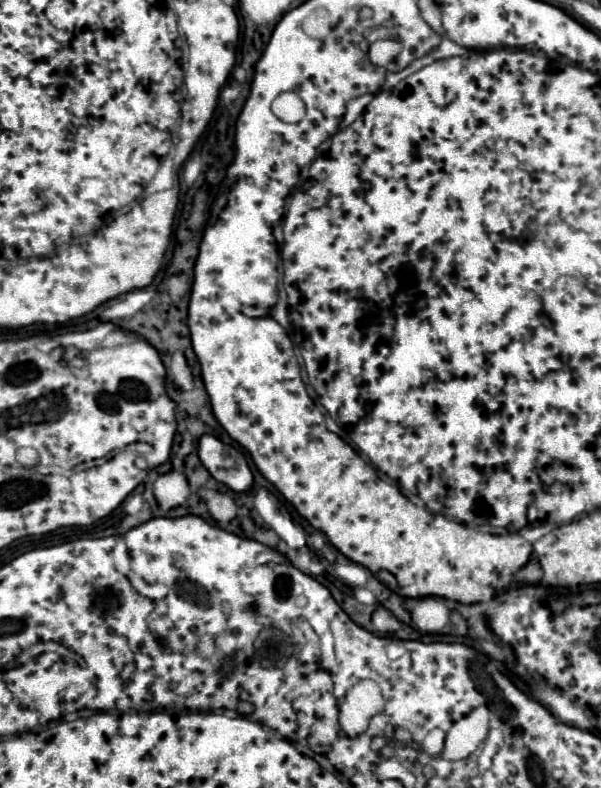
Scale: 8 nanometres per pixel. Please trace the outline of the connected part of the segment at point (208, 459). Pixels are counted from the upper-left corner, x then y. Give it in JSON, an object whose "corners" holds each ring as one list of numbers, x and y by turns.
{"corners":[[203,435,199,439,199,459,207,471,235,493,251,491,253,473,245,455,233,445,225,445,213,435]]}

